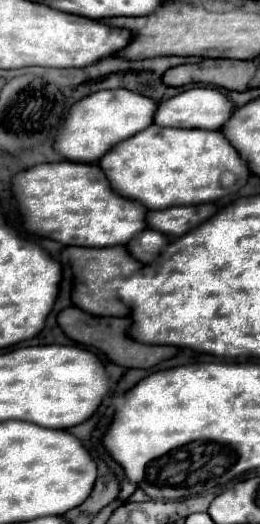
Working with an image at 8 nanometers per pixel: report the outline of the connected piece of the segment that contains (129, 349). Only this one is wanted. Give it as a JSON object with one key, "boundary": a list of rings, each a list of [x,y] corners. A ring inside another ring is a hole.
{"boundary":[[[72,306],[72,308],[66,308],[60,312],[58,322],[66,336],[70,336],[72,340],[76,340],[80,344],[104,350],[104,354],[112,362],[126,366],[126,368],[154,368],[160,362],[174,358],[180,352],[180,348],[174,348],[174,346],[152,346],[152,344],[142,344],[142,342],[136,342],[134,338],[130,338],[128,336],[128,330],[132,326],[130,318],[112,318],[112,316],[102,318],[102,316],[94,316],[94,314],[88,314],[84,310]]]}

